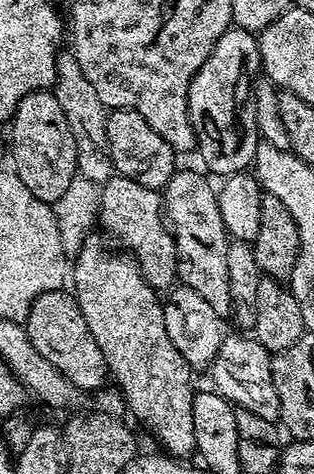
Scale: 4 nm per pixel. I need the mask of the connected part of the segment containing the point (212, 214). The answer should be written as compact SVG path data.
M179 168L161 193L165 218L171 233L175 236L175 247L179 257L178 281L193 288L197 296L205 296L205 300L213 304L213 312L220 316L230 315L229 268L225 261L229 239L225 224L221 220L216 187L211 187L197 171Z

